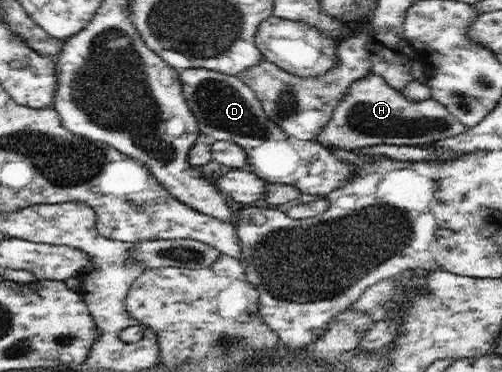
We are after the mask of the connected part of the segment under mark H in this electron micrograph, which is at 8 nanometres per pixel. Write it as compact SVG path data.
M371 73L351 84L348 94L342 99L341 103L338 103L331 120L327 122L316 141L326 147L331 145L332 147L351 150L379 144L430 147L439 140L461 135L464 131L467 131L467 128L452 113L449 113L449 110L442 103L435 101L433 98L425 101L409 101L399 90L393 89L387 84L383 77Z

